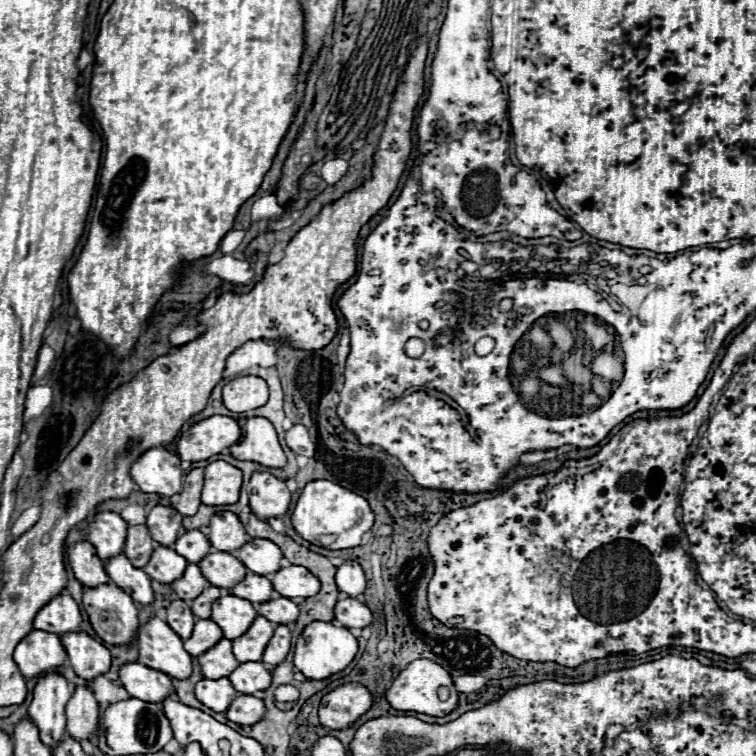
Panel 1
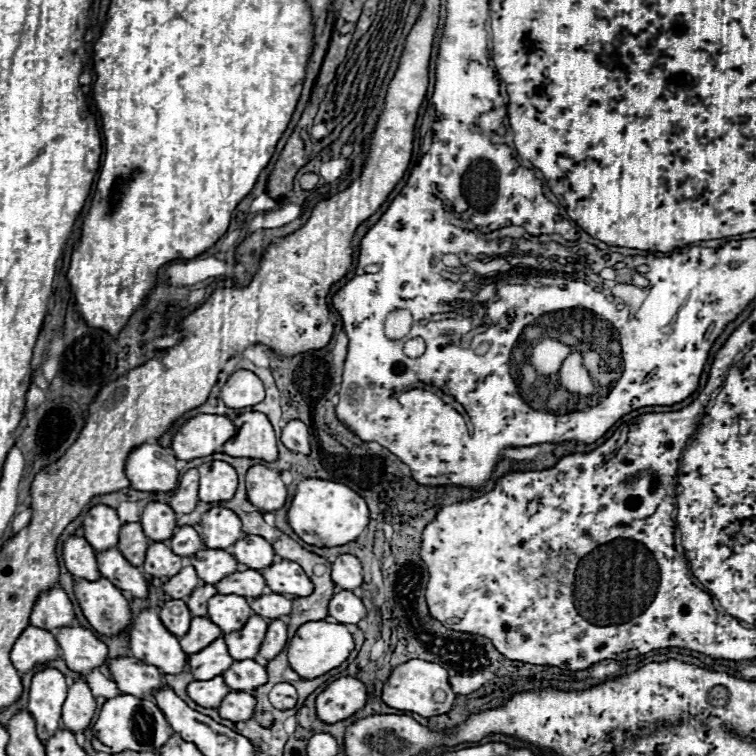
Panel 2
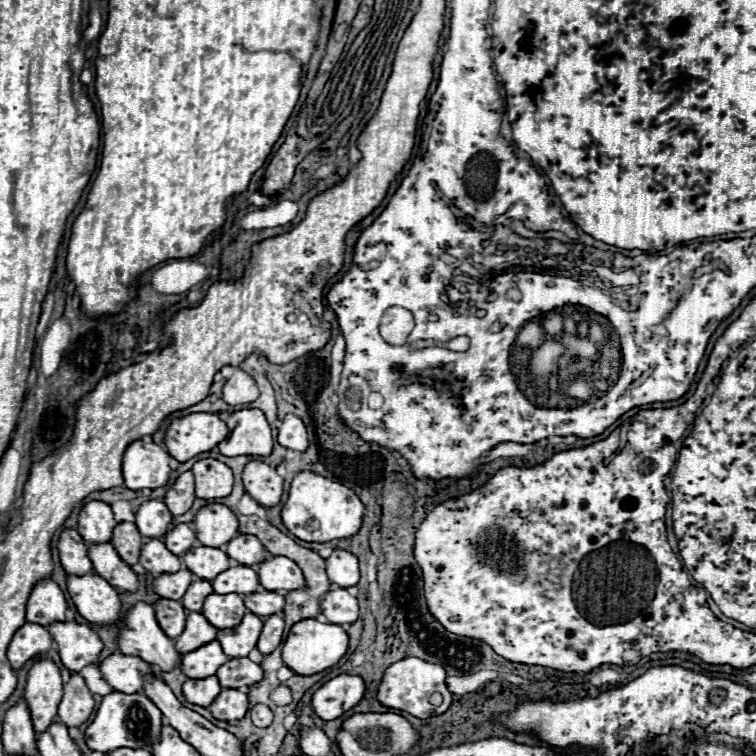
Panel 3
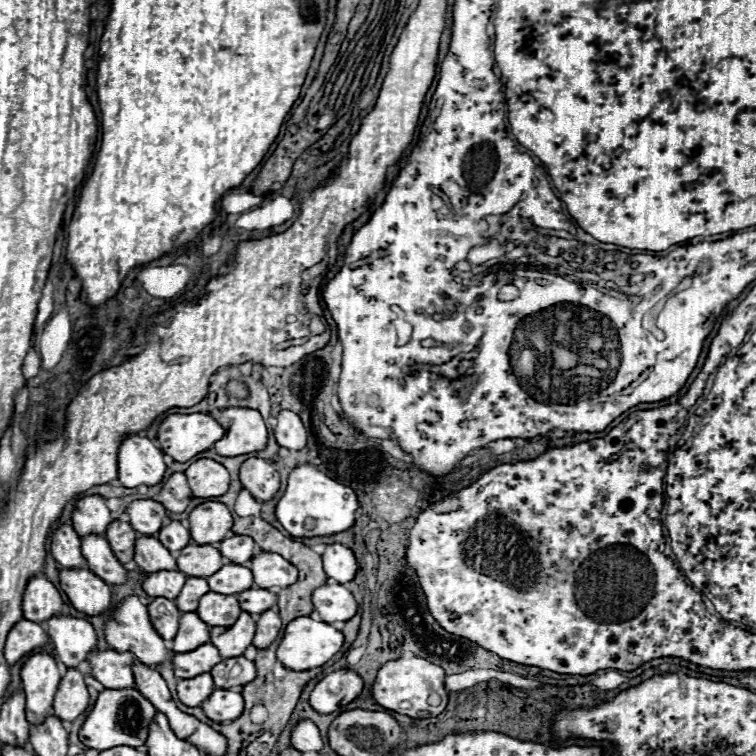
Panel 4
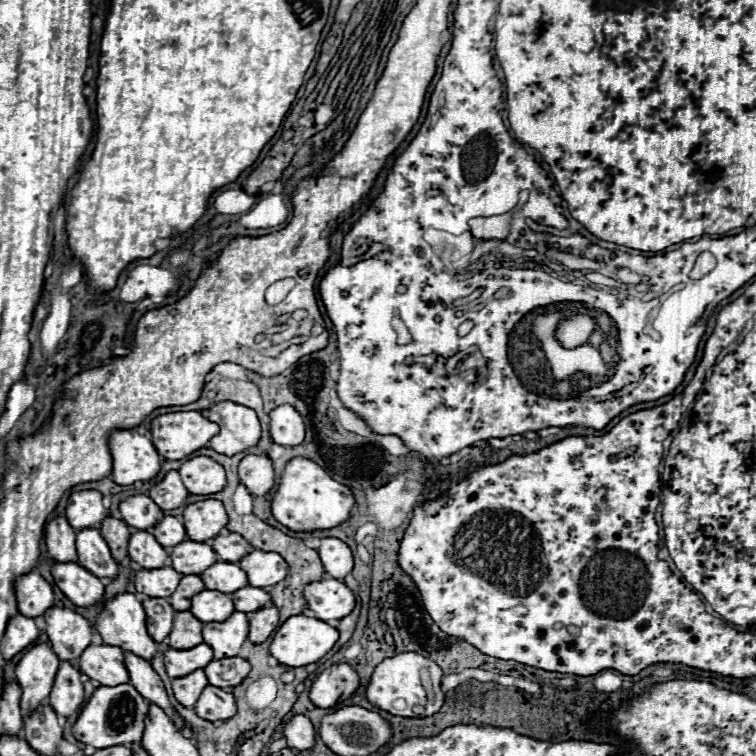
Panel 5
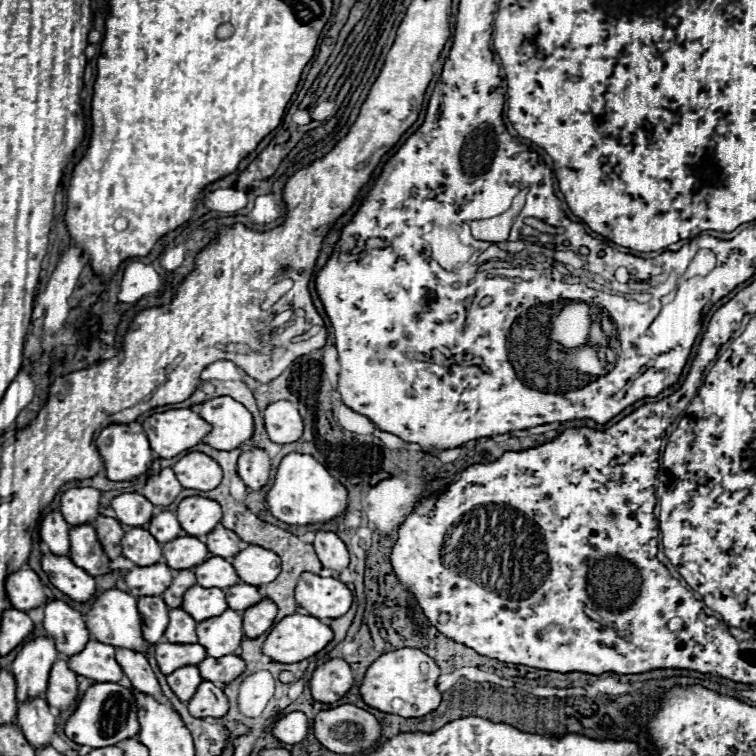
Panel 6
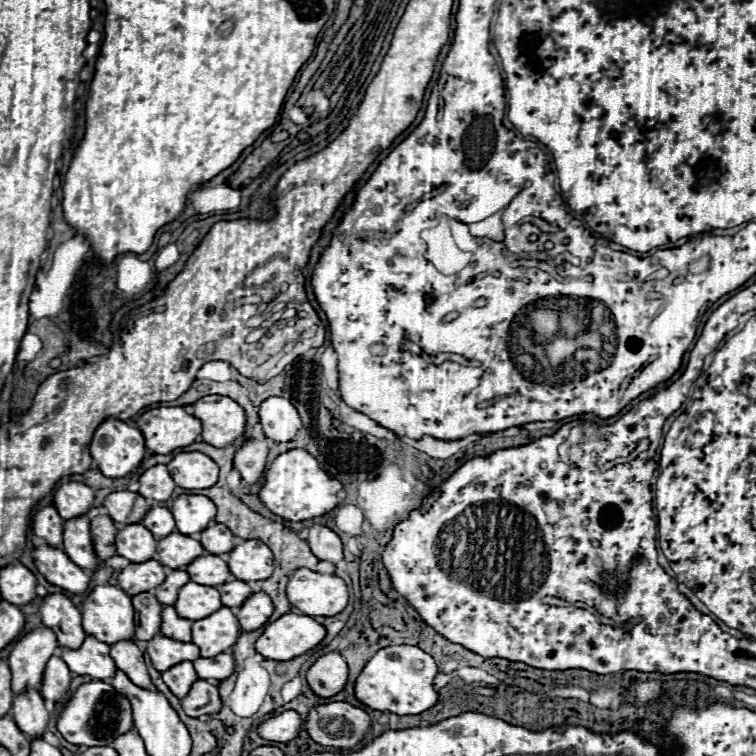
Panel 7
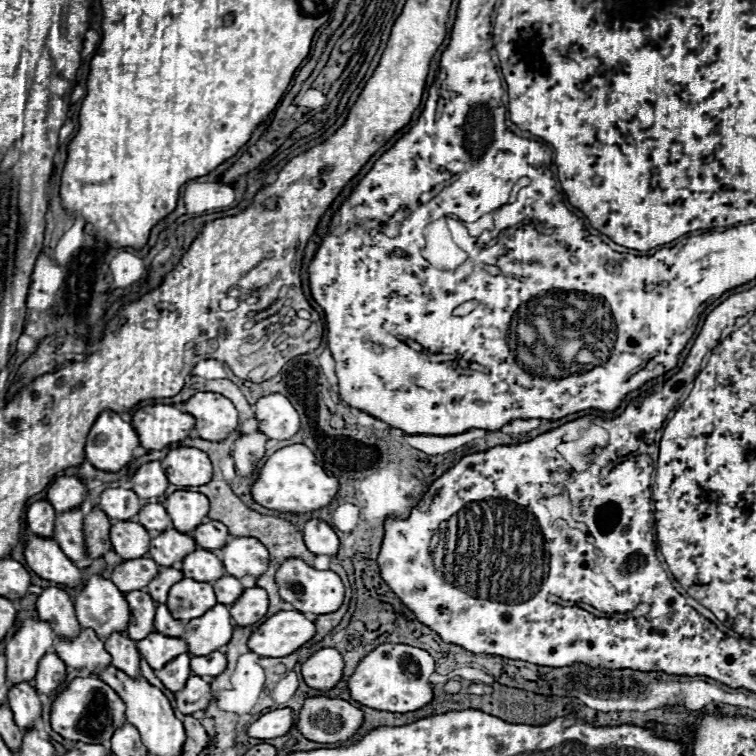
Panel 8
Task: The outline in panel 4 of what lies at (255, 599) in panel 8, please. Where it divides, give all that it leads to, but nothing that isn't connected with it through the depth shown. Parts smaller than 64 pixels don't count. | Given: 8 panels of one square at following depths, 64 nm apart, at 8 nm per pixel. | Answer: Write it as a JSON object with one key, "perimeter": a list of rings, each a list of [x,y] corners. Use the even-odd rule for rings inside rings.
{"perimeter":[[[268,610],[268,612],[260,614],[256,620],[254,646],[260,650],[268,648],[272,642],[276,642],[280,630],[282,630],[282,620],[280,620],[280,614],[276,610]]]}

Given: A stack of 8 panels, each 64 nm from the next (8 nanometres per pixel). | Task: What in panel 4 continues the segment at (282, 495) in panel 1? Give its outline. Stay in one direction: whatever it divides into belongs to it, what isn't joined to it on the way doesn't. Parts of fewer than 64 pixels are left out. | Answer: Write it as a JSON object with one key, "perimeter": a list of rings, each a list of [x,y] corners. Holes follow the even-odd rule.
{"perimeter":[[[248,458],[240,466],[240,482],[258,502],[270,502],[280,490],[280,474],[262,458]]]}

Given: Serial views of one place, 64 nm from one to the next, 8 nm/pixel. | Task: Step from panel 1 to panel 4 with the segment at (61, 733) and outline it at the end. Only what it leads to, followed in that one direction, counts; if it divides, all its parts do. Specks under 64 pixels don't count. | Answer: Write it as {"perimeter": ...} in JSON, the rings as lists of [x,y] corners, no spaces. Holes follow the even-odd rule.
{"perimeter":[[[32,654],[20,672],[26,694],[26,718],[30,724],[44,724],[54,714],[54,696],[60,684],[56,660],[50,654]]]}

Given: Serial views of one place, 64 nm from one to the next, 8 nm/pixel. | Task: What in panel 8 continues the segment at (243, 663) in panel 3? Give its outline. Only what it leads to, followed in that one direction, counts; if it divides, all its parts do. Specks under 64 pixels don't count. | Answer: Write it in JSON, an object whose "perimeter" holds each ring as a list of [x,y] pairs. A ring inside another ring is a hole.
{"perimeter":[[[212,652],[212,656],[192,656],[190,668],[196,676],[220,676],[228,666],[226,654]]]}

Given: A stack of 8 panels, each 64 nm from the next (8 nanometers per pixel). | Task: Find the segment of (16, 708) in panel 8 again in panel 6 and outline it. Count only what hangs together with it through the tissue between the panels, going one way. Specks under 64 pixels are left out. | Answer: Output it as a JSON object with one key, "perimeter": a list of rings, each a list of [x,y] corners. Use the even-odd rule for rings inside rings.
{"perimeter":[[[36,698],[18,706],[18,726],[34,748],[46,748],[56,734],[56,716],[44,698]]]}

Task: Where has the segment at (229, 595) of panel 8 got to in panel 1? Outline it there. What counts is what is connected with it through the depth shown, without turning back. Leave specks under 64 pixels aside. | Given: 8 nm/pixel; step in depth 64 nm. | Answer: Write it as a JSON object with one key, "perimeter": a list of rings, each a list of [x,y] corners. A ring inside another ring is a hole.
{"perimeter":[[[272,598],[258,606],[260,616],[268,616],[272,624],[294,624],[300,616],[300,608],[290,598]]]}

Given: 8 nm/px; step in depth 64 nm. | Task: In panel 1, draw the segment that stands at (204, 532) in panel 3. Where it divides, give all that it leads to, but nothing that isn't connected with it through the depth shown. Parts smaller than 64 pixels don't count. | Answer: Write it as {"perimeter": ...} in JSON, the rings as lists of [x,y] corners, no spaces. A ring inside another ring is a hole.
{"perimeter":[[[220,512],[210,520],[210,544],[218,552],[232,552],[242,548],[250,536],[244,532],[242,522],[232,512]]]}

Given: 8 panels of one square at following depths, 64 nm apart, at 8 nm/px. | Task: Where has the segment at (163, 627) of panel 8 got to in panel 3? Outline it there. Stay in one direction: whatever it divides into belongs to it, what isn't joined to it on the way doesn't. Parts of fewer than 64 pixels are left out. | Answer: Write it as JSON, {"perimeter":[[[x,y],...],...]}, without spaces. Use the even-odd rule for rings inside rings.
{"perimeter":[[[190,612],[186,618],[186,628],[176,640],[176,648],[180,654],[194,652],[196,648],[212,642],[216,638],[216,632],[218,632],[218,628],[212,626],[202,614]]]}

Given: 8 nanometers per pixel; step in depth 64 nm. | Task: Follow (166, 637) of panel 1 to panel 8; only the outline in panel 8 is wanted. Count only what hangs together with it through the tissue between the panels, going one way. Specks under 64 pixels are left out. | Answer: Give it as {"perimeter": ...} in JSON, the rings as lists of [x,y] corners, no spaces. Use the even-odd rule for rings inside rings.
{"perimeter":[[[92,576],[80,586],[80,594],[74,600],[76,616],[82,628],[90,628],[98,634],[98,638],[110,638],[114,632],[126,634],[128,620],[130,620],[130,606],[124,598],[124,592],[120,592],[110,580]]]}

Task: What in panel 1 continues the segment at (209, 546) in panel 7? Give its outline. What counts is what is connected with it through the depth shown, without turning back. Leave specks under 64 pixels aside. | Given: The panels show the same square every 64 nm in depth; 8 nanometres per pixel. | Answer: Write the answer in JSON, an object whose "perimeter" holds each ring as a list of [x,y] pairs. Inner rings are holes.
{"perimeter":[[[254,538],[250,544],[244,544],[238,550],[238,560],[250,572],[254,572],[258,576],[268,576],[282,568],[284,554],[274,542],[264,540],[264,538]]]}

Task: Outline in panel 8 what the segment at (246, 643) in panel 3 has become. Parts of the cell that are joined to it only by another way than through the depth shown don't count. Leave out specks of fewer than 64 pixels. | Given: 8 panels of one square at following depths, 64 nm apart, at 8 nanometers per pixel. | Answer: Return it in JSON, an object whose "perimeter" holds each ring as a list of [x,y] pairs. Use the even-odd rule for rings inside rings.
{"perimeter":[[[216,604],[204,616],[194,618],[186,624],[184,642],[194,656],[208,656],[232,640],[234,622],[228,606]]]}

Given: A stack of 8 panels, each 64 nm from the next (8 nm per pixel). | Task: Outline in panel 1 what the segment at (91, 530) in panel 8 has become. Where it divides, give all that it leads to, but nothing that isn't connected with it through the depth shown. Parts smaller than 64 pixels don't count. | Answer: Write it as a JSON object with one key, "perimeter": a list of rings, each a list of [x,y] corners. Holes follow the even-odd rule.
{"perimeter":[[[130,526],[128,528],[124,556],[128,556],[128,560],[132,564],[136,564],[136,568],[144,568],[148,564],[152,552],[154,552],[154,546],[156,546],[156,542],[152,540],[146,526]]]}

